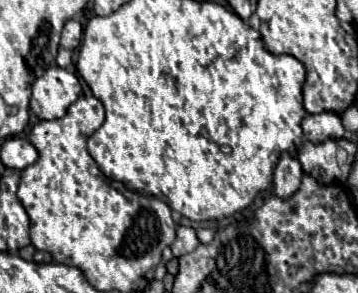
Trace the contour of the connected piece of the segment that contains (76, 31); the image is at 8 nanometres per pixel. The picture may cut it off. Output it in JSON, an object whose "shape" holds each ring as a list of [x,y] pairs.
{"shape":[[[67,21],[61,33],[61,47],[65,49],[77,49],[81,43],[81,35],[83,35],[83,27],[77,21]]]}

